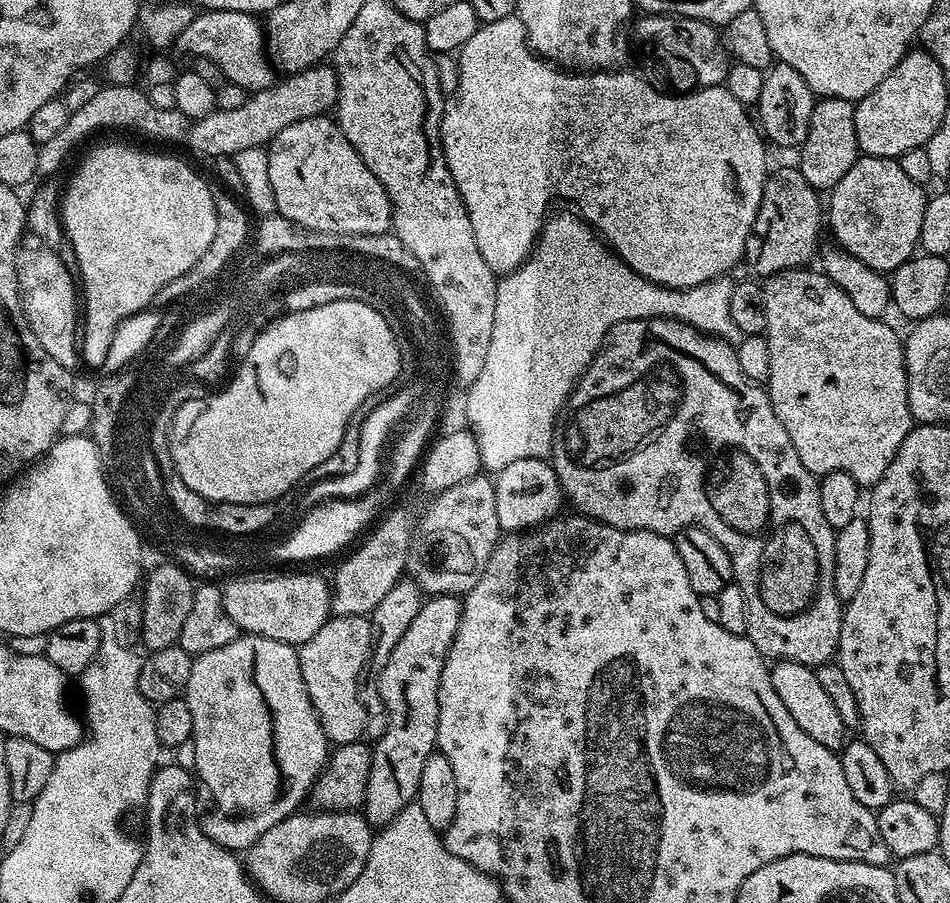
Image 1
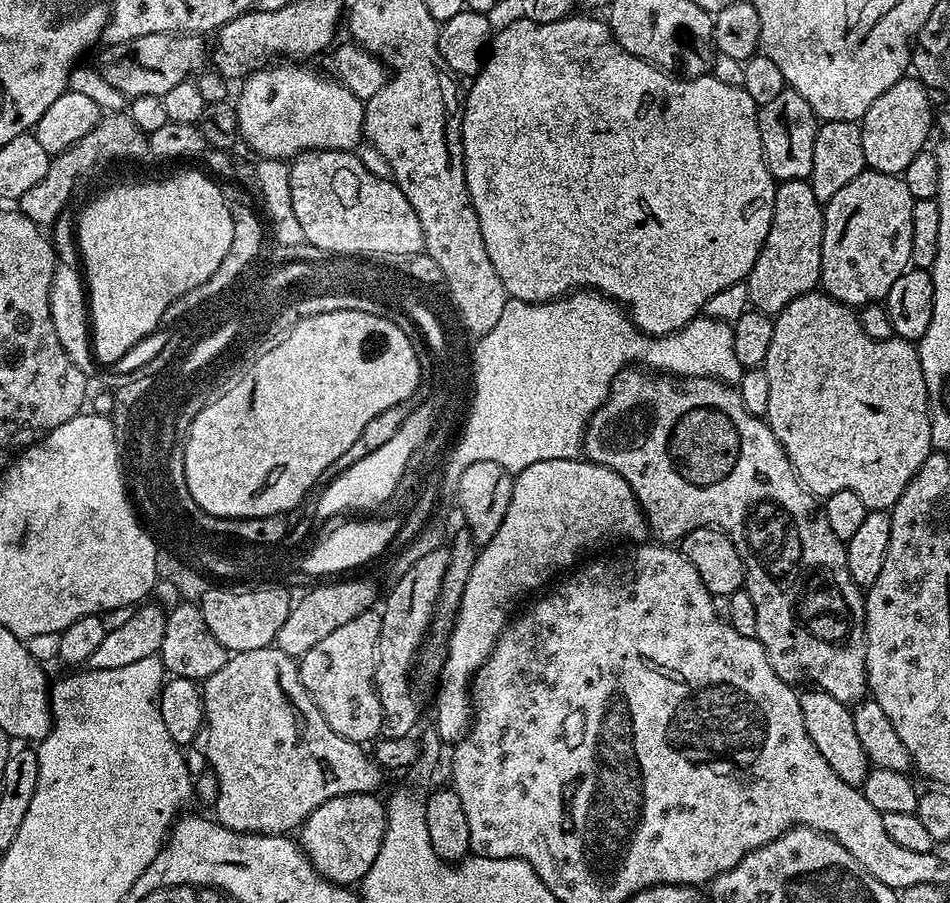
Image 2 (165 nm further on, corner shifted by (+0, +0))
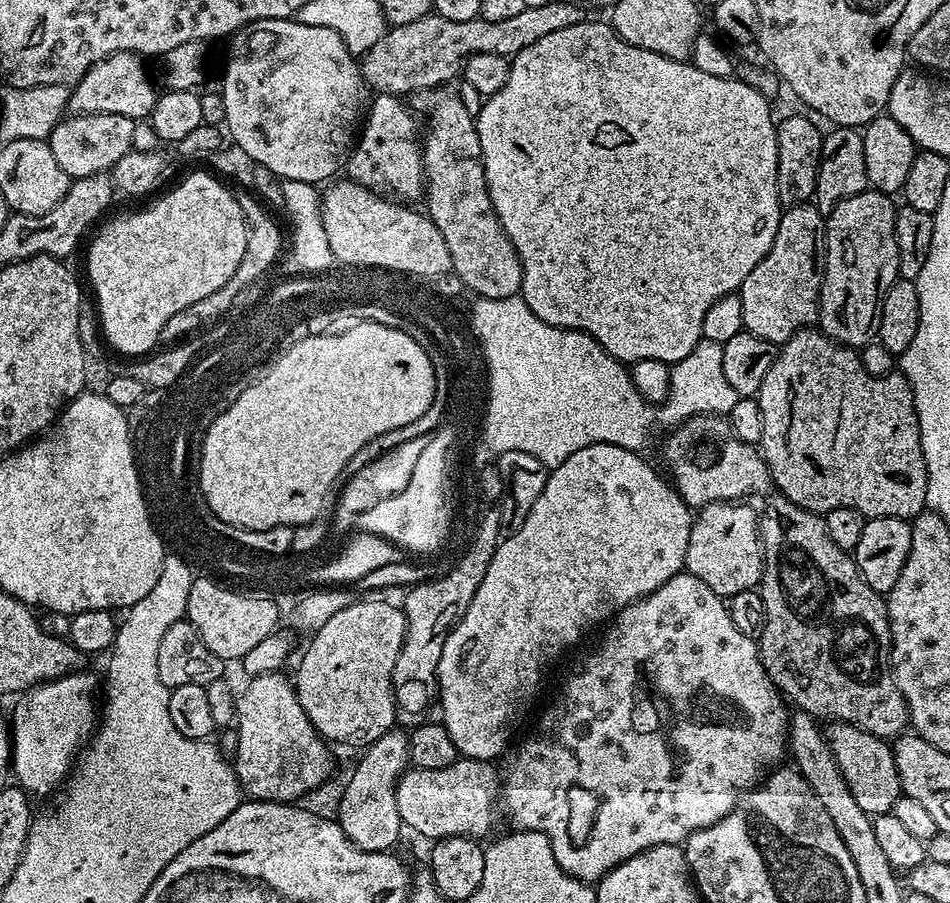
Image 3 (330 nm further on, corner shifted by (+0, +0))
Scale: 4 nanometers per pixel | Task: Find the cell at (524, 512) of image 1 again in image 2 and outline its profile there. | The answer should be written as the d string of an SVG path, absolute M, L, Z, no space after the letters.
M577 458L534 462L534 466L526 466L526 470L515 473L510 506L506 506L506 518L502 518L502 526L498 526L498 534L494 534L492 541L477 551L476 561L470 570L470 578L466 578L466 590L462 590L460 608L456 611L456 622L452 626L452 631L448 633L448 653L444 656L444 671L439 677L440 694L436 698L434 724L434 731L440 735L441 741L455 742L461 740L468 732L468 726L474 719L472 680L476 677L478 669L490 658L498 638L510 622L513 615L512 607L519 596L543 589L545 587L543 584L555 572L563 573L571 569L581 559L579 556L583 552L588 552L591 548L606 543L607 540L644 542L649 536L648 521L644 518L640 503L636 501L634 490L630 490L626 478L614 474L614 470L606 466L594 464L587 458Z

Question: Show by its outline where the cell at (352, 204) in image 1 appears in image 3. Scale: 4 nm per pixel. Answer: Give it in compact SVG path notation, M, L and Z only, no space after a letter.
M340 179L329 183L323 189L320 202L322 218L326 226L326 238L330 238L333 261L344 266L389 268L395 272L406 272L415 277L433 278L436 275L446 275L452 272L452 266L446 266L446 238L442 238L438 226L434 226L434 222L427 214L423 211L415 212L412 209L415 207L407 203L397 202L387 196L377 196L366 186L355 184L350 179Z

